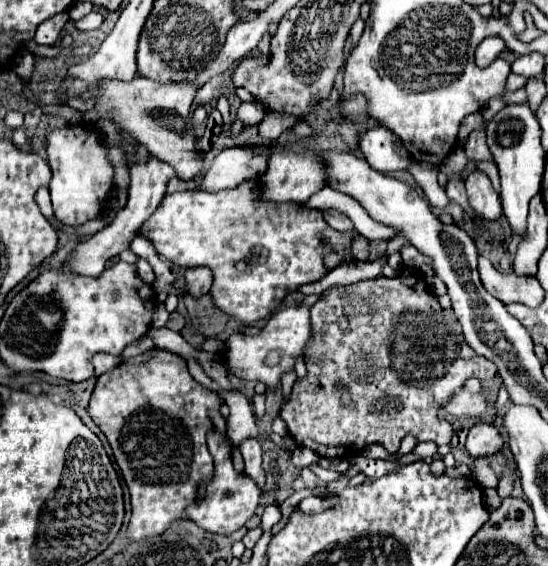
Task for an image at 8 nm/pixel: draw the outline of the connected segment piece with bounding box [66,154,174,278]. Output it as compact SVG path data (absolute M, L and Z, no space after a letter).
M150 154L150 162L146 162L146 166L134 166L134 174L130 174L130 176L132 176L132 182L130 182L128 202L114 216L114 222L110 222L110 226L106 226L102 232L90 236L86 242L80 242L66 258L66 264L72 274L84 274L84 276L96 278L102 274L106 260L110 260L110 258L118 256L122 250L130 248L130 242L138 234L140 226L150 218L150 214L154 214L154 210L162 202L162 198L166 194L166 184L174 176L174 168L158 158L152 158L152 154Z

